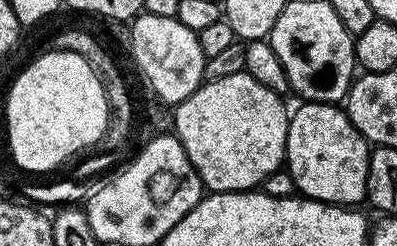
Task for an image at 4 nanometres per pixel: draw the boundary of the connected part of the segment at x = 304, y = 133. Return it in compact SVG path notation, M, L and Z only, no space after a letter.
M302 103L295 113L293 110L289 123L284 165L292 175L295 190L311 201L326 201L330 205L354 207L359 204L357 201L365 202L371 146L352 127L345 112L334 103Z

